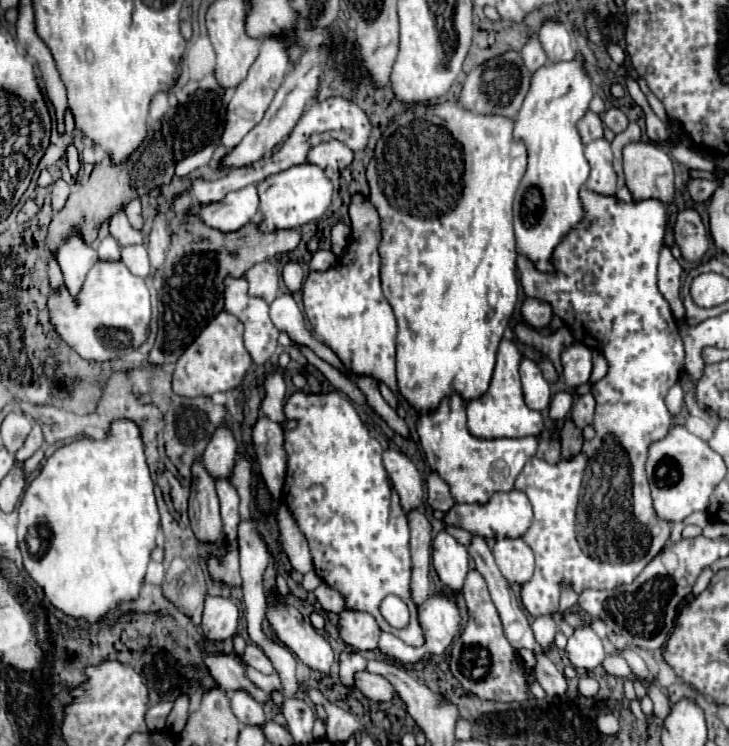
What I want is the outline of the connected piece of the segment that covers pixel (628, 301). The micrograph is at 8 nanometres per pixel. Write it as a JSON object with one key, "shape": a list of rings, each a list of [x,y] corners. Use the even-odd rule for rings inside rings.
{"shape":[[[582,188],[580,196],[586,218],[556,248],[556,272],[542,274],[534,268],[534,264],[530,264],[530,260],[522,256],[518,260],[526,296],[550,302],[554,314],[570,326],[576,342],[586,344],[592,350],[600,350],[610,364],[608,374],[590,390],[596,400],[596,436],[590,442],[584,442],[582,448],[582,454],[590,458],[586,462],[584,474],[564,476],[564,462],[552,466],[546,460],[530,458],[516,478],[514,488],[522,490],[534,508],[534,522],[522,536],[536,558],[534,576],[522,586],[522,604],[532,616],[558,612],[560,582],[564,580],[570,582],[574,592],[582,592],[586,588],[610,590],[622,584],[630,584],[670,538],[670,522],[662,520],[654,512],[644,470],[650,444],[662,440],[672,426],[672,416],[664,404],[664,396],[674,384],[678,384],[684,372],[684,346],[676,320],[666,300],[658,292],[656,278],[658,254],[666,232],[666,206],[658,200],[642,200],[636,204],[622,202],[616,196],[602,196],[590,192],[588,188]],[[560,468],[562,478],[558,486],[558,478],[548,478],[548,472],[554,476],[560,474]]]}

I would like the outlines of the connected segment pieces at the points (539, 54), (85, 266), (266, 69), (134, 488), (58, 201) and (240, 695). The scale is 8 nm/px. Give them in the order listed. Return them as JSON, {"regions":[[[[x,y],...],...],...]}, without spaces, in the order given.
{"regions":[[[[532,36],[532,38],[530,38],[530,42],[522,48],[520,56],[522,56],[524,66],[528,68],[528,72],[530,72],[530,74],[534,74],[538,68],[542,68],[542,66],[546,66],[546,64],[548,64],[548,58],[546,58],[546,54],[542,52],[540,40],[538,40],[536,36]]],[[[72,236],[58,248],[58,264],[64,274],[64,286],[72,296],[82,290],[88,270],[98,262],[98,254],[92,246],[82,244],[80,236]]],[[[264,38],[260,44],[260,54],[256,62],[250,66],[250,72],[242,84],[238,84],[234,98],[230,100],[226,108],[226,120],[224,120],[224,132],[222,132],[222,146],[234,148],[240,144],[240,140],[262,120],[266,108],[270,106],[270,100],[274,98],[274,92],[280,88],[284,76],[290,72],[290,58],[286,54],[286,40],[282,38]]],[[[116,420],[116,422],[112,422],[106,440],[82,438],[82,440],[76,440],[76,442],[70,442],[70,444],[58,448],[46,460],[46,464],[42,466],[38,478],[34,478],[30,482],[30,486],[26,488],[18,512],[20,512],[20,518],[18,518],[18,548],[22,552],[24,570],[42,588],[44,596],[50,600],[50,604],[54,608],[58,608],[66,616],[84,618],[86,622],[96,624],[110,610],[114,610],[118,604],[138,598],[140,586],[144,582],[144,574],[146,574],[146,568],[148,568],[148,562],[150,562],[150,554],[156,548],[156,532],[160,528],[160,516],[158,516],[156,498],[154,498],[154,482],[150,478],[150,472],[148,472],[148,464],[146,464],[146,456],[144,456],[144,448],[142,448],[142,438],[140,438],[140,432],[138,432],[136,424],[130,424],[130,420]]],[[[58,178],[54,184],[52,184],[52,210],[58,212],[64,208],[66,204],[66,198],[68,198],[68,186],[62,178]]],[[[234,692],[230,696],[232,712],[244,726],[262,726],[266,722],[262,706],[248,692]]]]}

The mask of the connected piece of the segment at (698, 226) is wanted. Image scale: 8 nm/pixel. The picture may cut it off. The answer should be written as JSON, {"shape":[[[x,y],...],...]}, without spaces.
{"shape":[[[694,208],[678,212],[674,224],[674,240],[688,262],[700,262],[708,250],[708,232]]]}

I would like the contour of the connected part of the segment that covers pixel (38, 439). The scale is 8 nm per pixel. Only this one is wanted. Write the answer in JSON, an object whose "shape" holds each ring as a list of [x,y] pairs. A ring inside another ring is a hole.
{"shape":[[[36,424],[36,426],[32,428],[30,436],[26,438],[24,446],[16,452],[16,460],[18,460],[18,462],[24,462],[24,460],[26,460],[26,458],[30,458],[36,450],[40,450],[40,448],[42,448],[42,444],[44,444],[44,434],[42,434],[42,428]]]}

